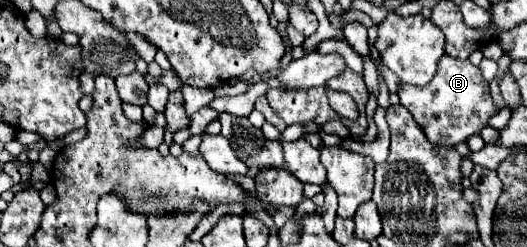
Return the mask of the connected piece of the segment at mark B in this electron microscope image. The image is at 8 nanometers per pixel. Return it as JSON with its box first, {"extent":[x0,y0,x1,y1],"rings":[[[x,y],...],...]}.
{"extent":[399,56,499,144],"rings":[[[443,56],[437,66],[437,74],[427,86],[411,86],[411,84],[399,84],[399,100],[401,104],[413,114],[415,122],[425,130],[427,138],[433,144],[459,144],[465,142],[467,136],[479,134],[485,126],[487,120],[499,112],[497,104],[491,98],[489,84],[481,76],[481,70],[473,66],[469,60],[459,60],[453,56]]]}

